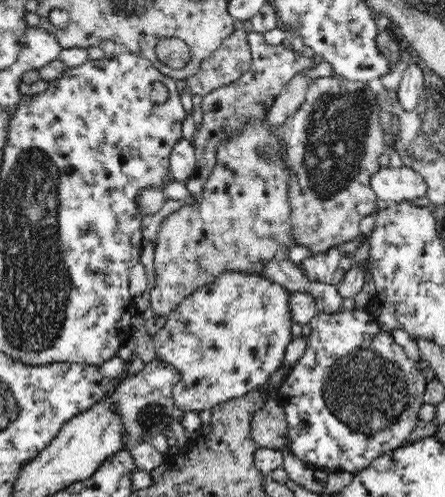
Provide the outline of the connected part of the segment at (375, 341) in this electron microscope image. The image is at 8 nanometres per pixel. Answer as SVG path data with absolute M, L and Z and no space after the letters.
M348 310L340 313L324 314L318 313L309 322L312 327L312 333L308 338L308 344L303 356L289 370L283 381L276 388L276 402L284 409L286 413L287 428L287 445L290 447L291 453L310 465L312 468L325 469L329 473L336 471L346 471L352 474L358 474L361 470L367 468L375 458L381 457L388 451L399 449L400 446L408 442L412 430L418 424L418 415L423 404L424 388L427 384L426 379L420 371L416 370L417 363L411 359L404 351L402 346L398 345L391 333L384 332L380 326L376 325L376 321L367 310Z

